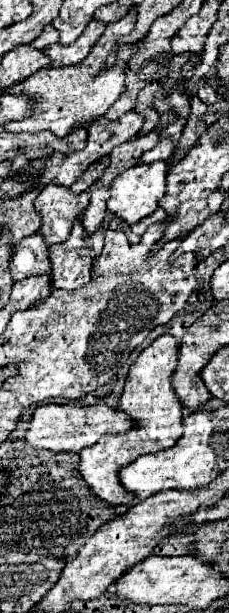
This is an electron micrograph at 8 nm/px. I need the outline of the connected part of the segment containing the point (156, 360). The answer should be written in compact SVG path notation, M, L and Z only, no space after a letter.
M172 334L158 336L148 348L140 352L136 362L130 366L122 396L118 400L118 410L128 414L136 426L122 435L103 435L98 444L88 446L80 452L80 474L90 486L90 490L112 506L128 504L134 494L128 494L118 482L118 470L142 454L160 452L176 444L182 436L182 404L174 394L170 378L178 362L178 340Z

